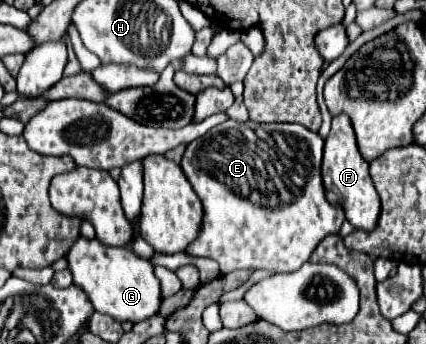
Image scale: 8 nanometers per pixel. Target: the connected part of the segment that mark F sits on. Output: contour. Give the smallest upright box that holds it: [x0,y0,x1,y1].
[323,115,379,229]

